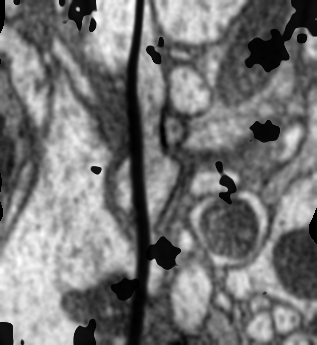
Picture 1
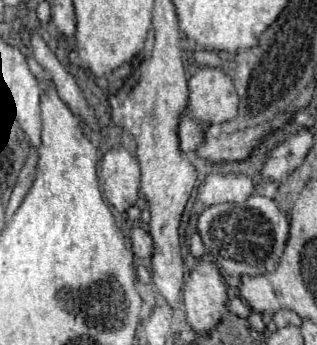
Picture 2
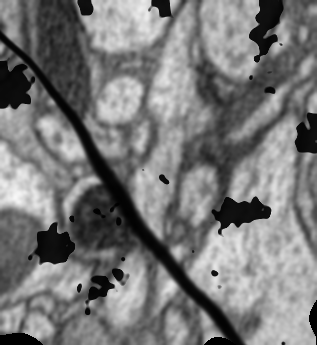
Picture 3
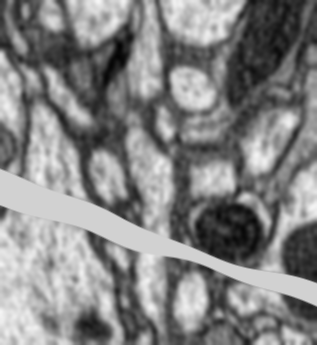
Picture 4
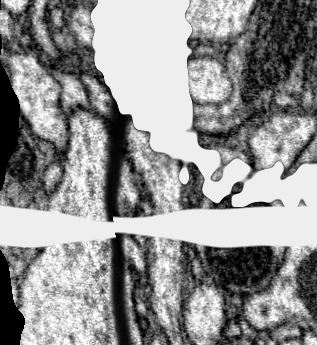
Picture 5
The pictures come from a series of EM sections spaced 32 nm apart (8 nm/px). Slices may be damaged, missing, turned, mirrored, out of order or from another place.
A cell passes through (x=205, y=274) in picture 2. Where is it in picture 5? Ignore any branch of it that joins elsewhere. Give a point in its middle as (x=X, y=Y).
(x=204, y=312)

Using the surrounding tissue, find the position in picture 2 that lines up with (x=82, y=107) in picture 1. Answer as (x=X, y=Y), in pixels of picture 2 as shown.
(x=66, y=109)

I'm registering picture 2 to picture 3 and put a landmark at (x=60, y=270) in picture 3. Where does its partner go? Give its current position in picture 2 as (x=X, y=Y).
(x=275, y=284)

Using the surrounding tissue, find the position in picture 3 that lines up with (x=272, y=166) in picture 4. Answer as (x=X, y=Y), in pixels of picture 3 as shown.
(x=61, y=157)

